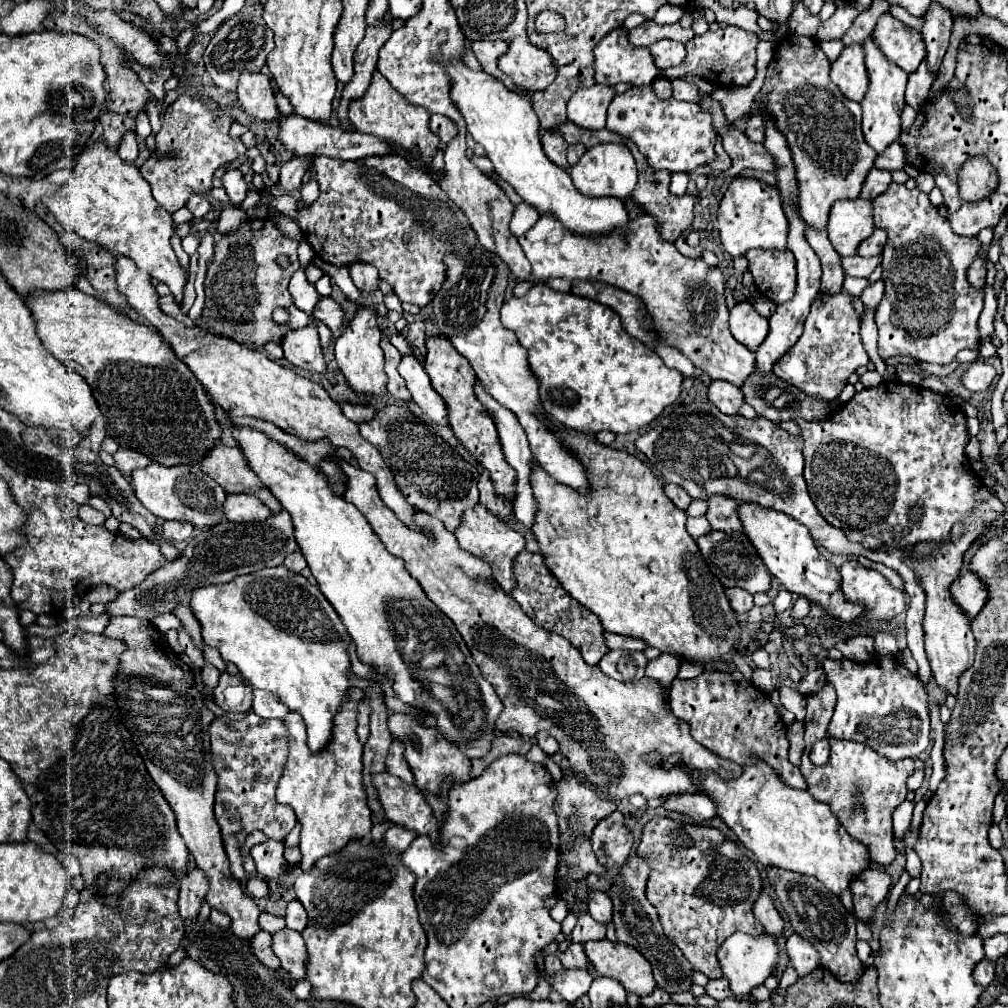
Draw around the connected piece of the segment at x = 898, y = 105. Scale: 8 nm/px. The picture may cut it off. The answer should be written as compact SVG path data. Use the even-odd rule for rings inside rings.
M872 35L862 43L862 47L866 53L866 71L868 71L868 79L870 79L868 91L866 91L864 99L860 101L860 105L862 105L862 133L866 137L866 143L876 153L882 153L892 141L898 139L898 131L902 131L900 111L906 105L904 103L904 89L906 89L908 73L884 57L880 47L874 43Z

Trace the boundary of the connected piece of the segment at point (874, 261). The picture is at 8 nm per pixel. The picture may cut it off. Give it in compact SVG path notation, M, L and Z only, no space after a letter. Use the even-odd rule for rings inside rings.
M854 255L854 257L842 257L840 263L842 263L842 269L844 269L846 275L852 275L852 277L868 277L878 267L880 261L882 261L880 255L868 257L868 259Z

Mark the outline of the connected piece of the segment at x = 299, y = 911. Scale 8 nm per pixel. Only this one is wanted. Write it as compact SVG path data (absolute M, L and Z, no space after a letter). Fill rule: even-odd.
M298 901L288 903L286 927L294 929L294 931L304 931L304 927L306 927L306 911L304 911L302 903L298 903Z

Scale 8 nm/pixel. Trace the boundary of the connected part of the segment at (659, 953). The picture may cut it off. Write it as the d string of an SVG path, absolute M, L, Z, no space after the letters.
M632 853L622 863L620 873L612 879L612 885L608 889L608 897L614 903L612 917L614 917L616 939L632 945L650 961L656 983L660 987L664 987L668 993L690 991L692 967L690 967L690 963L686 963L686 957L682 955L682 951L678 951L678 947L674 947L674 943L670 943L670 939L664 935L662 925L658 923L658 915L656 915L654 907L650 907L650 903L644 895L648 873L650 873L650 867L646 867L646 861L642 857L638 857L636 853Z

